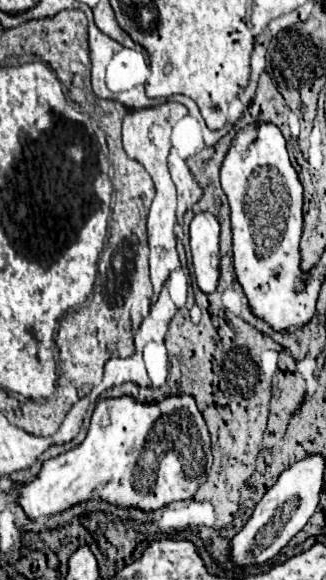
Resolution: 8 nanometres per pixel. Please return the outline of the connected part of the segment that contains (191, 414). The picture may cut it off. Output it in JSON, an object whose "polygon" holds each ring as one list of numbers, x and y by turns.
{"polygon":[[131,394,119,398,105,398,97,404,91,416,85,440,73,450,67,450,57,458,47,460,39,476,31,484,19,488,19,502,31,520,39,516,57,514,89,498,103,498,107,502,121,504,125,508,139,506,141,510,157,510,165,504,191,498,197,492,197,488,207,480,211,462,213,462,211,436,193,396,189,394,165,396,163,400,149,404,137,402,137,398]]}

